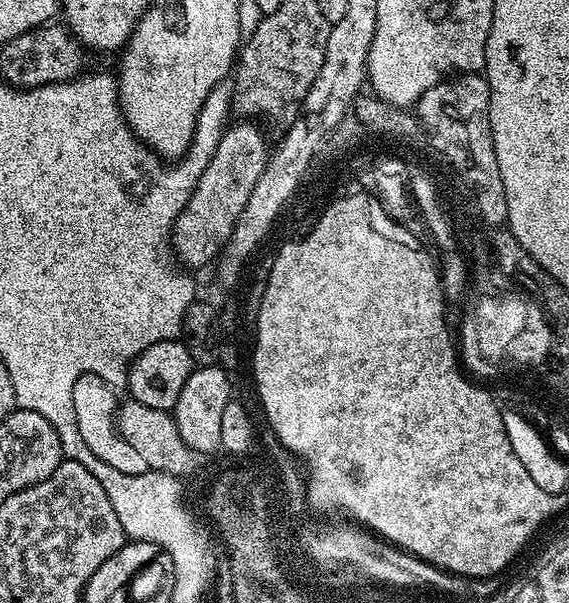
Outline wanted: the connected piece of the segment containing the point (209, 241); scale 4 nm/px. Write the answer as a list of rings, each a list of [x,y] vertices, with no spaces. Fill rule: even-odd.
[[[231,124],[223,132],[218,149],[196,183],[192,199],[188,199],[184,211],[174,220],[172,252],[187,270],[202,269],[221,254],[236,227],[240,211],[244,211],[244,203],[248,203],[248,195],[252,195],[260,175],[264,175],[268,160],[265,135],[254,126],[257,124],[238,124],[242,125]]]

